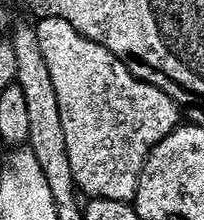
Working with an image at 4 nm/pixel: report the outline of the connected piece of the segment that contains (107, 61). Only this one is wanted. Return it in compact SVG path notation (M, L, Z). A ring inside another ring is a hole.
M43 18L37 23L36 29L40 36L40 52L44 52L44 64L48 64L48 69L52 71L52 84L56 84L56 96L60 99L60 120L64 120L64 136L68 139L68 160L72 160L72 176L76 180L79 191L90 200L103 198L127 204L133 203L140 184L142 169L152 148L156 148L156 144L160 144L160 140L164 140L180 125L180 119L178 119L178 114L180 118L180 107L167 94L160 92L160 88L147 82L141 82L136 76L132 76L132 72L128 72L124 63L115 54L108 52L108 48L80 36L80 32L76 32L76 28L72 28L72 24L68 24L68 20Z

